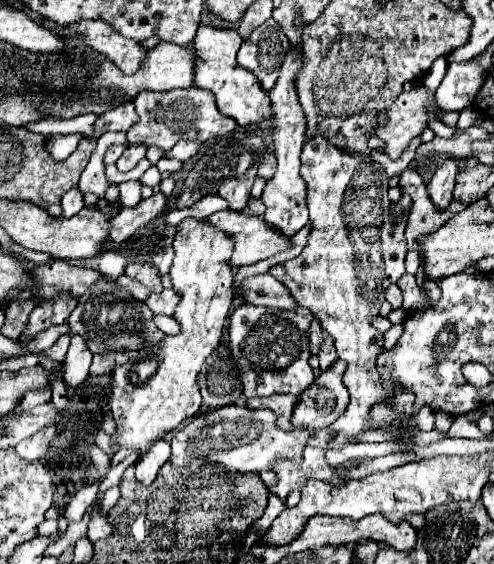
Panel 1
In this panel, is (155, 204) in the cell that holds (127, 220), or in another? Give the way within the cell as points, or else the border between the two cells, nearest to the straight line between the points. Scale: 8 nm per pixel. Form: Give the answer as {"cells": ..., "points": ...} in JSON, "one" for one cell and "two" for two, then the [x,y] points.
{"cells":"one","points":[[142,209]]}

